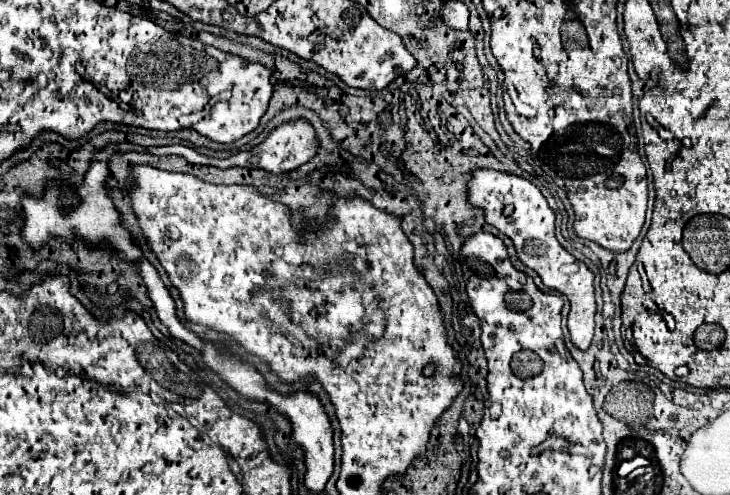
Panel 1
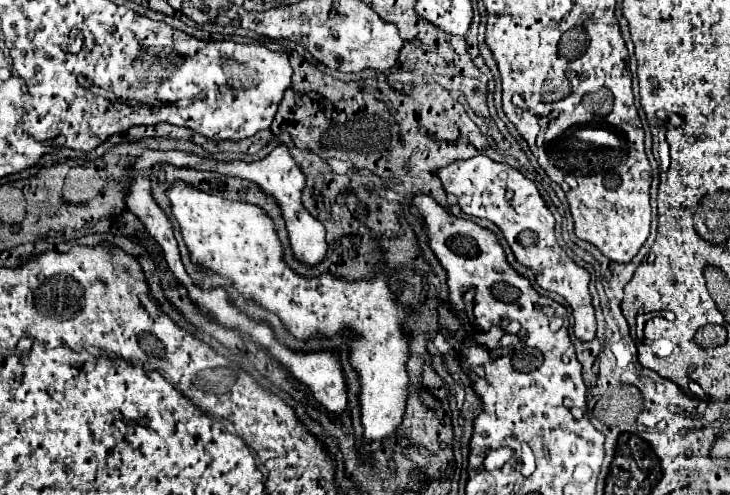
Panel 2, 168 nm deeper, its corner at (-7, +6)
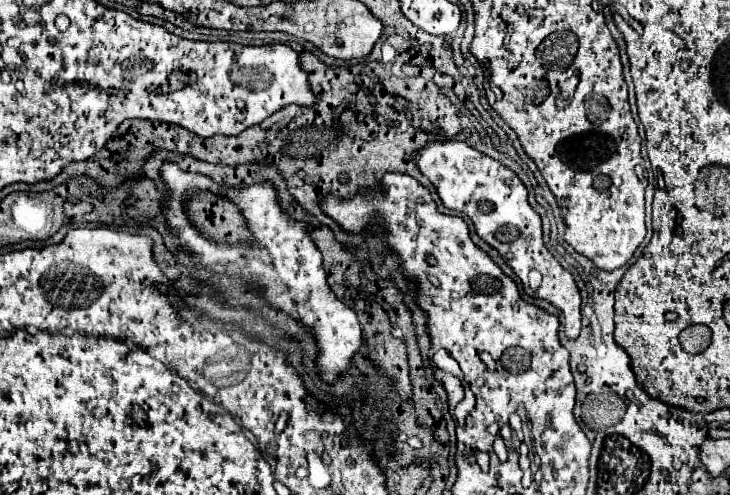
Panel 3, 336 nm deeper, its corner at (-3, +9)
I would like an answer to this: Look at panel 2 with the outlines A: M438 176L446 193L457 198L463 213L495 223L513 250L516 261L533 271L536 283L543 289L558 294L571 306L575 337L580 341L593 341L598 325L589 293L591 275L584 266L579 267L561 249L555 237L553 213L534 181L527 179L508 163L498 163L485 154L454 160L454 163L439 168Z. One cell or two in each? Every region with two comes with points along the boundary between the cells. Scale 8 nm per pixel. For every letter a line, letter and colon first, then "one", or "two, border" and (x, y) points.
A: one

